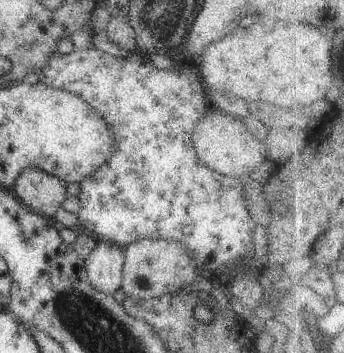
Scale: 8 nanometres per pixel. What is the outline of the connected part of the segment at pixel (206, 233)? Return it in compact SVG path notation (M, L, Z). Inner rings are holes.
M92 47L85 50L75 48L69 54L57 52L50 56L47 64L38 72L38 82L85 100L89 108L103 118L111 132L113 144L117 146L101 168L78 182L80 208L76 215L79 229L94 236L97 241L111 242L122 248L139 238L175 240L189 252L203 273L211 277L226 268L237 267L241 260L255 259L261 252L262 245L252 235L257 222L248 213L245 184L240 178L221 175L201 164L191 148L189 134L211 108L194 67L159 70L146 54L140 52L127 58L113 58Z

